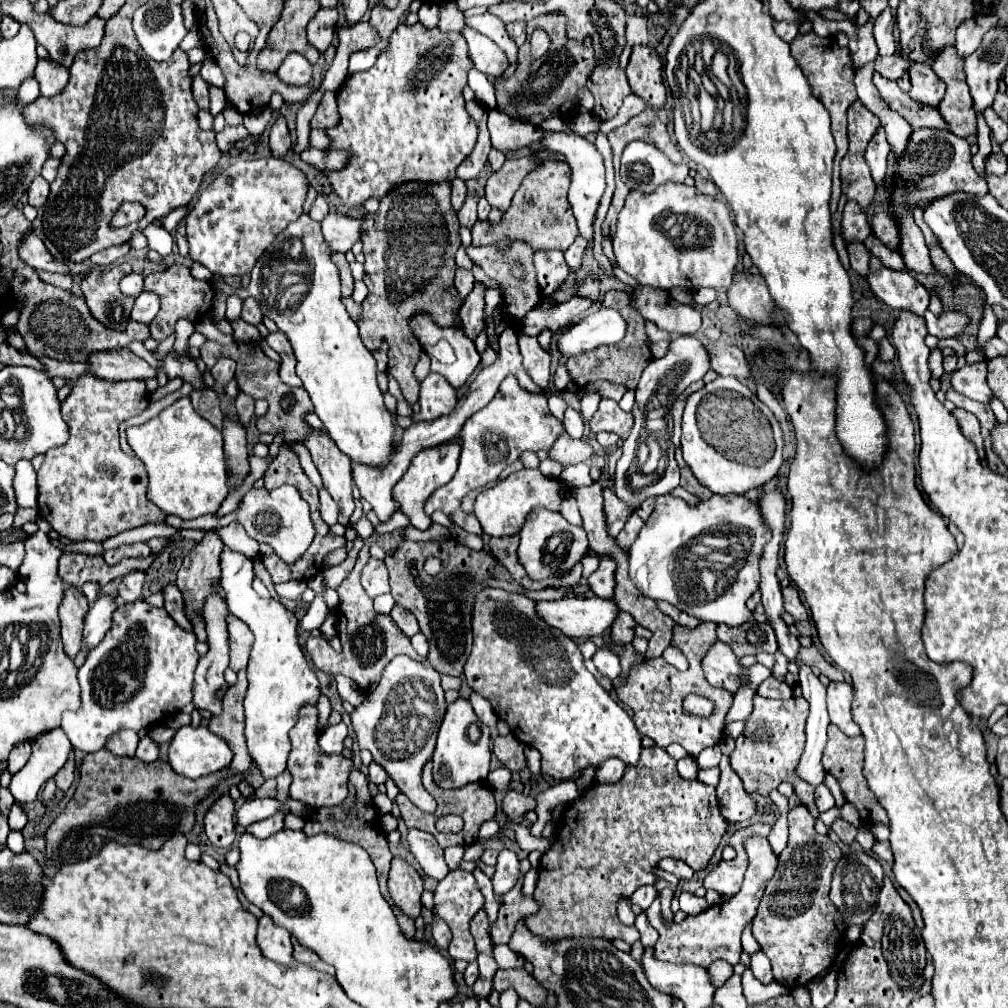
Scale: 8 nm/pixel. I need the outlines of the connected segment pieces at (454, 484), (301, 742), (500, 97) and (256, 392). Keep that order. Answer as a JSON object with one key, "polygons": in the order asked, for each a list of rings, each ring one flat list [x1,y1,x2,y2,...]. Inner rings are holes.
{"polygons":[[[506,376,502,380,496,396,484,408,480,408,480,412,472,414,464,422,464,428,456,436,460,440,460,446,462,446,458,472,446,486,438,488,428,498,426,508,424,508,426,514,432,516,436,510,440,510,446,516,450,516,458,526,462,526,466,532,482,534,482,526,476,520,476,516,462,512,462,508,460,508,462,498,470,490,482,488,482,486,486,486,490,482,496,482,500,472,506,466,510,466,522,452,526,452,526,450,538,452,538,450,544,450,544,448,552,448,554,440,560,436,562,430,564,430,562,422,558,422,550,414,544,396,530,394,530,392,522,390,516,384,514,376]],[[314,706,302,708,300,720,296,722,296,728,292,728,292,732,290,732,292,752,288,758,288,770,294,776,294,780,290,784,290,798,302,800,304,804,308,804,312,808,336,806,336,804,344,802,344,798,348,796,348,776,350,776,352,760,346,760,342,754,332,754,332,756,320,754,320,750,316,746,316,740,320,734,316,720,318,720,318,712]],[[550,14,550,16,540,16,534,18,526,24,527,40,526,44,518,50,518,68,516,74,510,78,496,78,492,80,496,88,496,100,498,108,514,118,526,120,534,126,540,126,542,120,552,118,560,112,560,116,568,116,578,108,576,100,576,90,582,86,582,80,586,80,592,74,592,68,596,66,596,58,592,52,592,46,578,44,574,40,566,38,566,18,560,14],[536,28,546,30,550,36,550,50,542,58,532,58,530,56,530,35]],[[206,342,200,348,200,358,206,366,212,366,214,360,218,360,220,356,228,356,232,360,238,362,236,368,236,382,238,388,246,394,250,394,252,398,262,398,268,402,268,412,260,418,256,418,256,428,260,432,268,432,272,436,282,434,284,442,304,442,310,434,310,426,304,420,304,416,308,412,312,412,312,400,308,396,308,392,304,388,292,388,286,386,280,376,278,376,278,364,268,360,268,356,260,350,258,344,218,344,218,342]]]}

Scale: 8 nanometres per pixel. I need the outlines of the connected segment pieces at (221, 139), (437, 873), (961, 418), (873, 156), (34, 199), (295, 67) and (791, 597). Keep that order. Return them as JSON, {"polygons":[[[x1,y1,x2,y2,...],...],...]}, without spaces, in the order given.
{"polygons":[[[243,125,225,126,224,129,216,134,218,148,226,154,231,149,232,144,240,139,244,139,249,132]],[[410,830,408,844,410,844,410,852,414,854,414,858,428,876,442,880,450,872,444,862,444,850,440,848,440,844,432,834,422,830]],[[954,408,954,416,956,416,956,420,960,422,960,428,962,428,964,436,976,444,978,456,984,460,984,440,982,440,982,434,980,434,980,424,978,424,978,420,976,420,970,412,960,410,960,408]],[[880,126,876,130,876,136,872,136,868,148,866,148,866,162,872,170,872,178,874,182,880,186,884,182,886,176,886,160,888,160,888,152,890,152,890,144,886,142,886,134,884,128]],[[38,176,32,184,30,184,30,190,28,190,28,204,34,206,34,208,40,208,46,204,46,198,50,194,50,184]],[[296,52,288,54,286,60,282,62,282,66,278,68,278,78,284,80,286,84,308,84,312,78,312,64,308,64,308,60]],[[786,586,784,590,784,610,794,616,794,620,808,620,808,610,802,604,798,590,794,586]]]}

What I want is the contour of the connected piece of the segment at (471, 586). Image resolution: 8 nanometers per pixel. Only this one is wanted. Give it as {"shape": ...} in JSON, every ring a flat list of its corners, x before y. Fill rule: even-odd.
{"shape":[[402,542,394,552,388,552,386,558,386,568,390,572,390,588,392,588,392,596,396,600,396,604,404,606,406,610,410,610,420,624,420,632,428,638,430,644,430,652,428,652,428,662,440,672,440,674,448,674,448,676,462,676,464,672,464,664,470,656,470,648,472,648,472,602,474,596,484,588,484,582,490,578,490,570,494,570,496,562,488,552,476,552,470,550,462,544,454,544,450,542,448,546,444,546,442,542],[430,556,438,556,444,562,444,572,438,576,428,576,422,568,424,560]]}

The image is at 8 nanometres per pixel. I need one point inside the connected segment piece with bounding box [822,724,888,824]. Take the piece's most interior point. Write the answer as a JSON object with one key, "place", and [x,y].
{"place":[842,756]}

